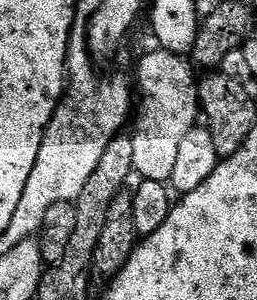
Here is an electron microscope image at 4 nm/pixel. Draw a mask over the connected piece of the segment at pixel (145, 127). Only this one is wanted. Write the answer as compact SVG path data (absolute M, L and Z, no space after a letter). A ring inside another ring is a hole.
M161 47L155 48L155 53L146 53L138 61L138 81L136 77L136 117L138 122L132 125L134 173L144 181L169 182L180 152L180 143L188 131L196 128L200 121L200 102L195 70L185 56L170 53Z

